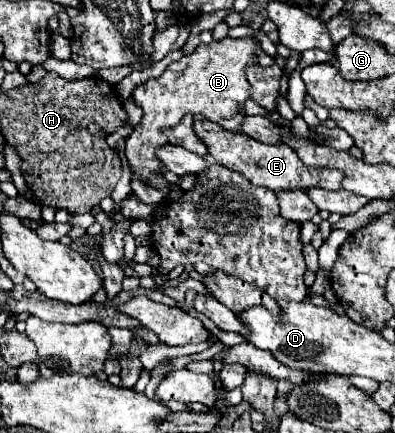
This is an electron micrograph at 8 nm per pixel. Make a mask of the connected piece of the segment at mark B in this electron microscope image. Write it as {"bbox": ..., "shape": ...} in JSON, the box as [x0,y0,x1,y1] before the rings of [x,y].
{"bbox":[125,35,261,185],"shape":[[[255,35],[239,39],[225,37],[213,43],[199,43],[191,55],[173,61],[161,77],[149,79],[133,91],[135,103],[143,109],[143,117],[133,127],[133,133],[125,143],[131,175],[139,175],[143,185],[151,185],[151,175],[163,175],[163,163],[157,157],[157,149],[169,145],[163,129],[177,127],[177,123],[187,113],[199,113],[205,119],[223,125],[227,131],[241,131],[241,123],[247,117],[245,101],[251,99],[245,69],[251,63],[259,63],[259,55],[255,51],[257,47],[261,47],[261,41]]]}

